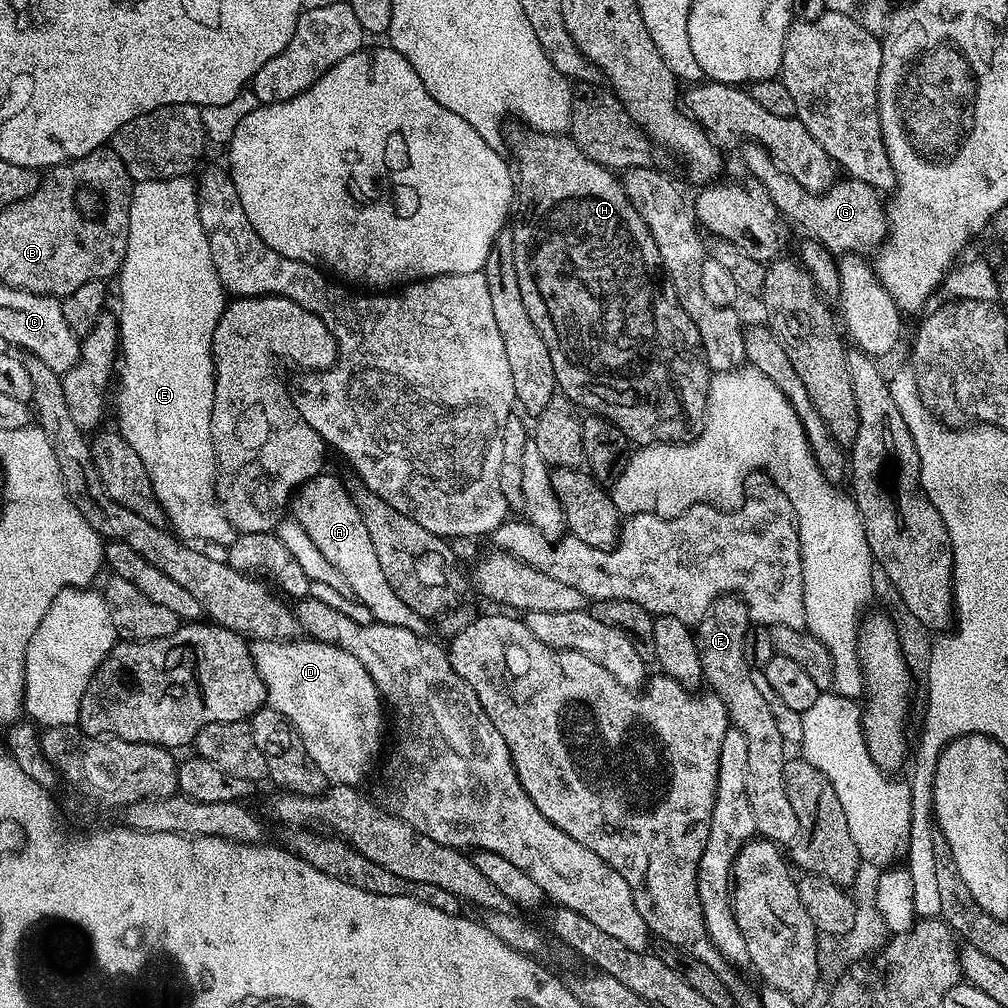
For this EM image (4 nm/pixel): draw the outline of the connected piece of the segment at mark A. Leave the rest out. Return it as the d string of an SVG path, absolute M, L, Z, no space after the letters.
M321 474L310 478L306 483L299 485L297 494L290 504L291 515L310 534L310 542L322 550L326 562L346 578L352 596L359 603L370 610L373 621L378 624L402 626L414 634L425 635L429 630L429 621L425 617L414 614L398 594L394 594L390 582L386 582L386 574L382 574L382 566L378 566L378 554L374 554L374 545L370 543L370 534L362 523L362 514L354 506L350 498L345 481L336 476Z

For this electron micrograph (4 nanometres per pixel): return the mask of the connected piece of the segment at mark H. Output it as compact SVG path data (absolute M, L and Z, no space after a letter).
M519 126L507 133L506 140L512 143L514 160L514 176L518 181L518 212L520 217L511 225L514 238L514 270L518 274L518 290L522 290L522 302L526 306L526 314L530 314L530 322L538 326L538 334L542 334L542 342L546 342L546 350L550 350L550 362L554 362L554 378L556 387L567 396L573 404L589 413L604 416L626 439L636 446L645 444L687 444L696 439L704 428L704 414L708 410L708 384L710 369L708 359L704 356L704 347L700 344L698 326L682 310L678 302L678 294L673 292L664 274L664 266L660 262L658 246L638 210L630 202L621 177L613 169L604 168L564 134L537 132Z

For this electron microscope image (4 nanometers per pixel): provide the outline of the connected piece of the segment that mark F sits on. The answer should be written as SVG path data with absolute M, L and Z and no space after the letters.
M719 596L706 610L706 614L695 625L694 635L698 646L698 658L702 662L702 670L707 687L722 698L728 711L728 719L742 734L746 734L746 798L750 798L750 810L754 810L754 826L757 833L765 840L773 840L781 846L788 846L799 836L798 818L794 814L794 806L790 806L790 798L784 785L784 762L786 745L782 733L774 723L774 714L770 714L770 706L766 706L766 698L762 698L758 686L754 686L752 677L754 668L746 654L746 638L750 631L748 607L741 596Z

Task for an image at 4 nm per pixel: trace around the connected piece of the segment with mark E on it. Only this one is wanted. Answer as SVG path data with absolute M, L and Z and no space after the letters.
M175 176L165 180L137 180L132 185L132 201L130 202L130 230L128 231L128 249L124 264L120 267L120 312L118 323L120 326L120 352L122 353L122 367L118 372L120 393L116 396L116 420L120 435L134 446L138 458L146 466L146 474L150 474L150 482L154 486L154 494L168 515L171 531L185 542L200 542L221 544L227 546L235 542L238 535L235 526L226 518L226 514L216 503L216 451L212 441L212 411L214 410L214 390L216 389L216 361L212 339L214 330L224 312L226 293L220 285L218 270L214 270L214 258L210 254L210 242L206 238L206 230L202 226L202 218L198 218L197 181L188 176Z

